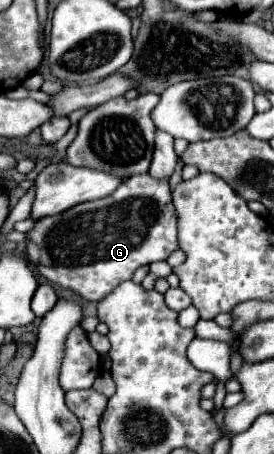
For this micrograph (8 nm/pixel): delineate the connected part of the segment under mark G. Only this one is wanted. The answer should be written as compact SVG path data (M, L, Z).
M150 174L130 176L112 196L82 202L60 214L38 218L26 238L26 258L42 278L54 286L66 288L84 300L100 300L118 284L132 278L134 270L158 260L166 260L178 248L176 212L170 198L168 178L150 178Z

